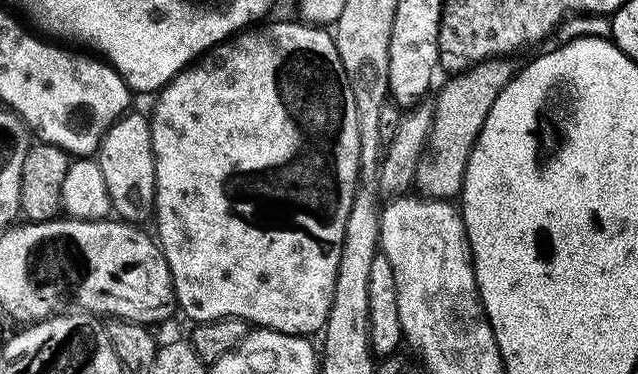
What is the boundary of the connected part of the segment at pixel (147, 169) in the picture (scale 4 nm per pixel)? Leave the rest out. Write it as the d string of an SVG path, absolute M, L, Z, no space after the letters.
M130 110L120 116L107 130L101 147L95 153L98 166L103 170L103 182L107 182L107 194L112 211L129 224L144 225L145 219L154 215L155 158L146 113Z

